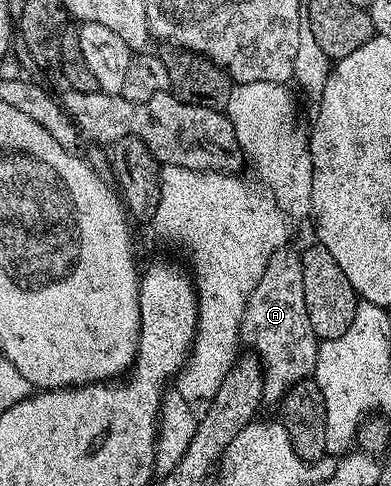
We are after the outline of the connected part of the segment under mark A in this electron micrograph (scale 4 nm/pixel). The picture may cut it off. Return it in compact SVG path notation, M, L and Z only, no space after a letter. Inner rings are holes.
M292 246L280 248L272 255L266 274L262 274L258 286L254 286L254 294L250 294L246 302L240 339L260 358L264 369L265 405L275 405L299 380L313 375L320 345L306 314L300 252Z

